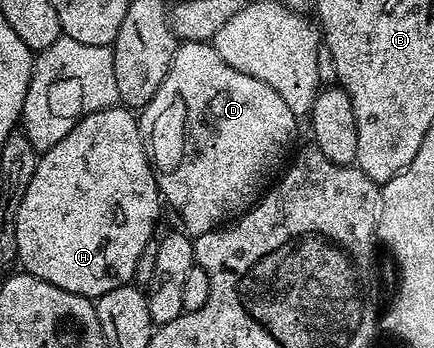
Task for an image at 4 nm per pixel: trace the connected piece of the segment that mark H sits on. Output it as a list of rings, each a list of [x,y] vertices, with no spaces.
[[[121,105],[105,107],[103,111],[97,111],[79,119],[77,125],[66,134],[64,141],[41,152],[36,173],[32,173],[32,181],[28,181],[24,201],[20,201],[16,213],[16,259],[26,266],[23,267],[25,274],[40,277],[68,293],[76,293],[91,301],[97,301],[104,293],[117,287],[127,286],[133,280],[136,261],[140,261],[140,253],[144,253],[144,245],[148,245],[148,241],[156,235],[154,226],[158,223],[158,203],[160,204],[158,176],[154,174],[150,156],[146,150],[146,140],[135,112]]]

